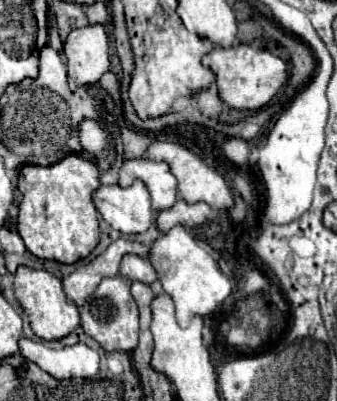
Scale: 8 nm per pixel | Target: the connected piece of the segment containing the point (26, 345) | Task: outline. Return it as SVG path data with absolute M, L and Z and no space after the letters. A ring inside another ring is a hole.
M22 337L18 347L20 355L26 361L36 363L42 371L50 373L56 379L72 379L72 377L90 379L92 375L98 373L100 355L84 343L52 349L46 347L42 341Z

